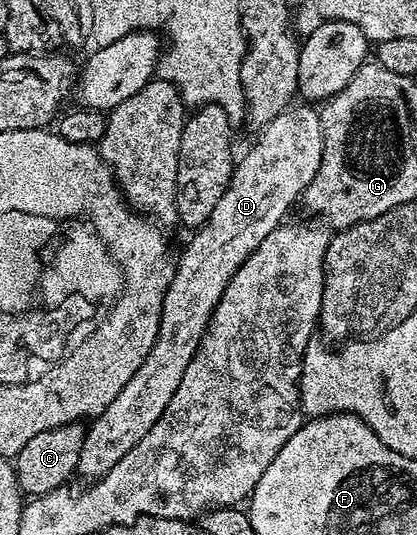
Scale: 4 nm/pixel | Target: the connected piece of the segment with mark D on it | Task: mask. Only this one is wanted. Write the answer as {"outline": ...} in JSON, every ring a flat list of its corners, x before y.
{"outline":[[299,104,289,106,262,127,259,131,260,139,249,148,248,155,241,162,239,159,235,163,230,184,226,192,222,192,222,200,214,204,210,220,193,233,196,235,189,240,184,255,178,258,176,271,168,279,168,290,164,293,164,303,160,306,158,336,146,360,142,360,142,368,138,368,138,372,134,372,134,376,126,380,118,396,110,400,107,408,91,419,87,427,79,473,85,474,88,480,101,478,106,472,110,472,110,468,114,468,114,464,118,464,118,460,122,460,122,456,126,456,126,452,130,452,130,448,134,448,134,444,138,444,138,440,142,440,142,436,146,436,146,432,150,432,150,428,158,424,158,416,166,412,170,396,178,392,178,384,182,384,182,376,200,347,208,321,212,319,212,313,226,284,230,284,234,272,238,272,238,268,254,252,254,248,258,248,258,244,262,244,262,240,266,240,266,236,270,236,270,232,274,232,274,228,278,228,289,217,288,209,295,202,297,205,301,201,310,180,314,180,324,155,322,124,319,113,311,105,300,105,304,106]]}

